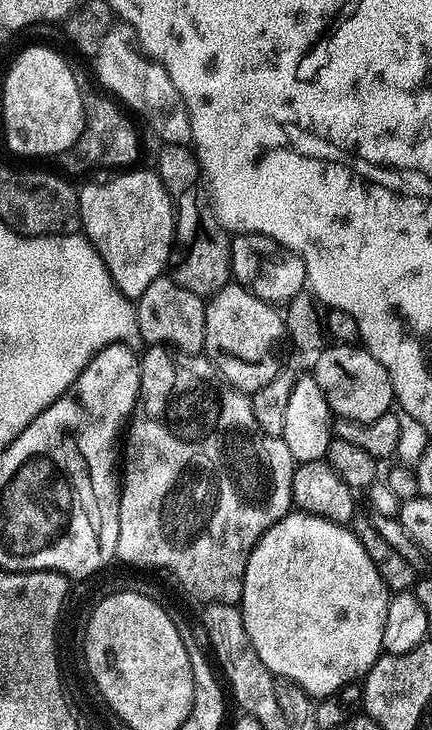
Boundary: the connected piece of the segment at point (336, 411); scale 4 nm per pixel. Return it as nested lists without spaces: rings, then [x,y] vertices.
[[[337,344],[325,347],[315,357],[316,365],[310,368],[318,386],[330,406],[333,417],[354,422],[374,422],[393,407],[394,397],[390,374],[378,358],[371,356],[367,348],[356,344]]]

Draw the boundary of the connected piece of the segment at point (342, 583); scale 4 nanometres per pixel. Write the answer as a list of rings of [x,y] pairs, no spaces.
[[[299,510],[289,511],[287,516],[282,517],[274,526],[270,526],[262,534],[262,538],[254,546],[250,558],[246,562],[246,574],[244,575],[244,593],[240,596],[239,610],[244,616],[246,634],[250,634],[250,642],[254,650],[258,650],[258,658],[272,671],[273,677],[285,676],[298,686],[302,686],[313,698],[335,696],[347,686],[351,680],[359,681],[367,676],[374,662],[382,654],[382,626],[386,626],[386,610],[390,593],[382,582],[378,570],[374,570],[374,562],[370,562],[370,554],[362,550],[362,542],[358,542],[356,533],[349,530],[345,525],[335,524],[329,520],[323,520],[317,516],[311,516]]]

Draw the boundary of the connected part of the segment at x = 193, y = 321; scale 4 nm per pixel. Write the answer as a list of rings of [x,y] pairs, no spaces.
[[[171,275],[159,276],[154,282],[150,282],[150,286],[146,286],[146,294],[135,301],[141,341],[148,346],[163,344],[177,352],[185,352],[191,356],[201,355],[206,338],[205,303],[205,297],[178,286]]]

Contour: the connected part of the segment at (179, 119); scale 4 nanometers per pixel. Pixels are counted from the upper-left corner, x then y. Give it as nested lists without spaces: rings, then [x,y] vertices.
[[[113,23],[102,38],[100,49],[96,51],[94,57],[97,76],[95,76],[95,79],[101,85],[104,83],[109,88],[105,89],[125,109],[131,110],[137,117],[140,115],[156,131],[156,136],[160,139],[160,142],[191,145],[190,118],[184,100],[178,94],[178,90],[174,90],[174,82],[170,82],[164,67],[137,51],[132,45],[133,40],[132,27],[128,23]]]

